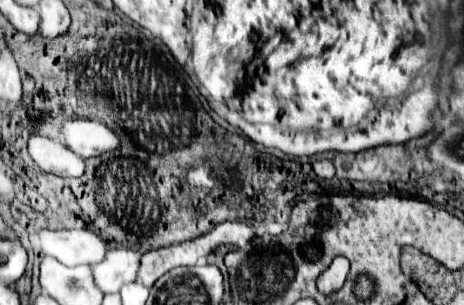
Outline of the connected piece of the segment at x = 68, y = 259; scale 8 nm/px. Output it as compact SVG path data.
M40 231L46 247L46 255L56 257L64 265L90 265L98 263L106 255L104 241L90 231Z

